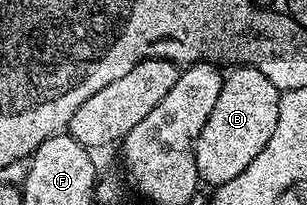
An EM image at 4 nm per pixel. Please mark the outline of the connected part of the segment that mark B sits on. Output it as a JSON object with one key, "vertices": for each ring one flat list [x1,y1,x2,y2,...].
{"vertices":[[248,66,234,67,234,72,224,77,219,90,219,99,215,101,207,126,197,139,195,162,197,179,202,185,226,184,231,178,239,178,255,157,267,146,271,134,275,134,275,122,279,122,279,102,281,92,257,68]]}

